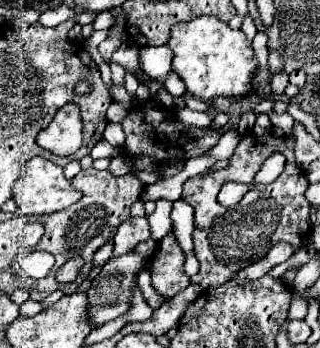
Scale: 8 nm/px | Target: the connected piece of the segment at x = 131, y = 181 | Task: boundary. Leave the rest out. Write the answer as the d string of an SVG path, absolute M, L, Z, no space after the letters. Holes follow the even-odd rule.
M94 167L84 169L72 179L72 186L82 193L82 199L78 203L74 203L72 207L68 207L60 213L48 213L48 215L40 215L40 217L32 217L32 219L38 219L44 225L44 235L38 243L38 249L50 251L56 257L56 265L52 267L52 273L48 273L48 277L32 279L32 293L30 295L32 295L34 301L44 301L56 289L62 289L65 295L71 295L76 291L76 287L83 282L88 271L90 271L90 267L92 267L94 251L100 249L108 239L112 239L116 235L116 229L120 227L120 223L130 219L130 205L134 201L138 201L140 193L144 191L144 183L142 185L140 183L142 181L134 173L126 173L126 175L116 177L110 171L98 171ZM70 257L82 257L84 267L80 269L80 275L76 277L76 281L62 285L62 283L56 281L56 271Z

